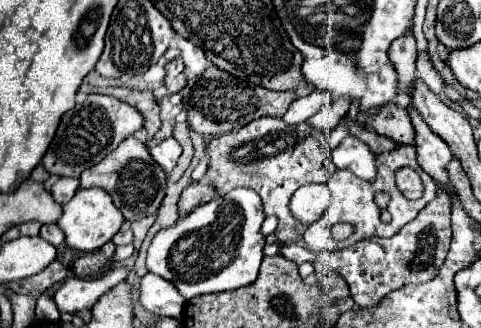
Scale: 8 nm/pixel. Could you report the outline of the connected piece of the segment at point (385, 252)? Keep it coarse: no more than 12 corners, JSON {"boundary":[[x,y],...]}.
{"boundary":[[438,189],[394,237],[320,259],[356,305],[376,307],[408,283],[432,281],[452,239]]}

